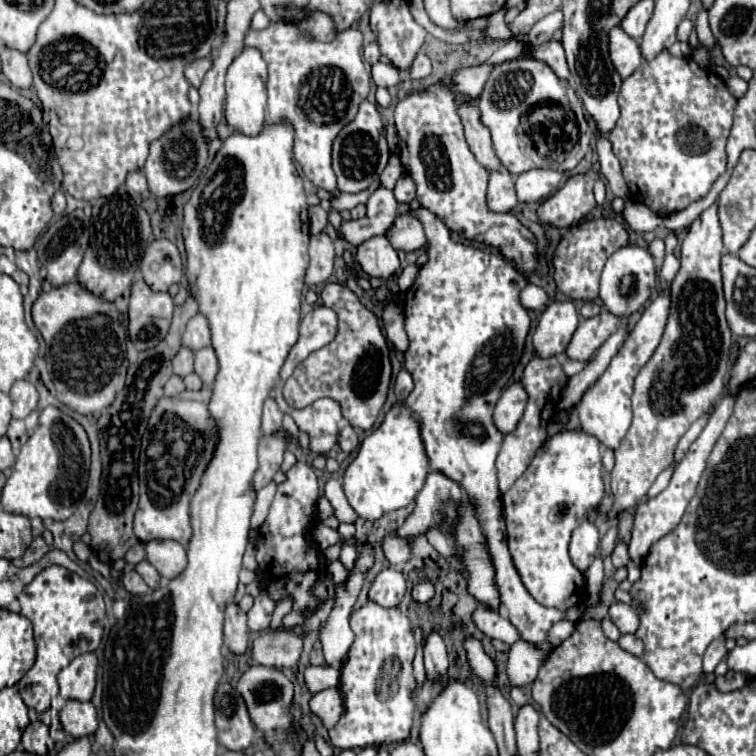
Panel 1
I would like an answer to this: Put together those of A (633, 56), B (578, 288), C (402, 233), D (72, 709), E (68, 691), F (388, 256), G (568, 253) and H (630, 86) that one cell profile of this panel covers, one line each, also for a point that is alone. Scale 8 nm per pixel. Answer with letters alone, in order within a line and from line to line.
A
B G
C
D
E
F
H

